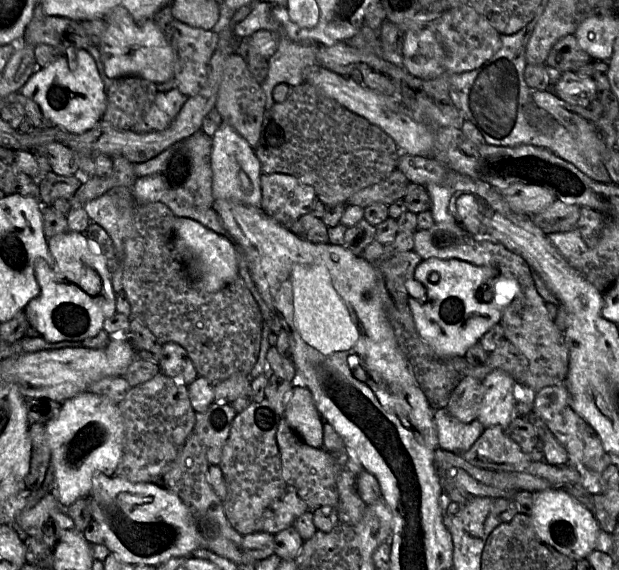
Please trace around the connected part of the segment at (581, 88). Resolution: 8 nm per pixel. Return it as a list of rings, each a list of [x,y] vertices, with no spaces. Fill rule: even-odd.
[[[562,72],[552,91],[561,100],[583,108],[587,108],[599,94],[592,78],[575,72]]]

